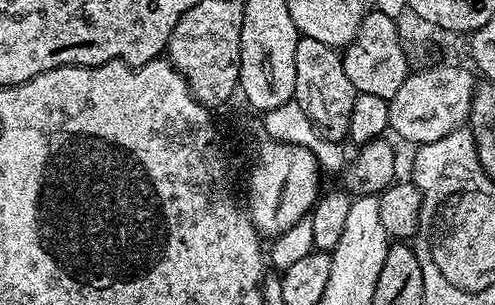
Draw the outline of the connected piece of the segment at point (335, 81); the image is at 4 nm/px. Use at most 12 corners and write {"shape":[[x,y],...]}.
{"shape":[[301,37],[294,100],[326,140],[349,137],[357,97],[341,51]]}

